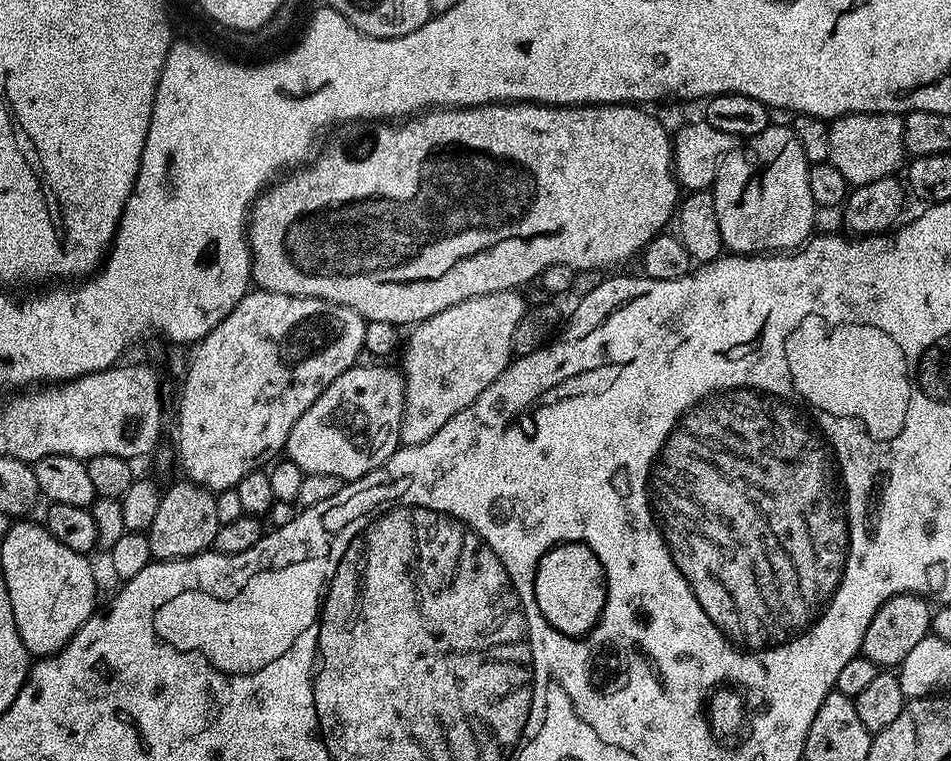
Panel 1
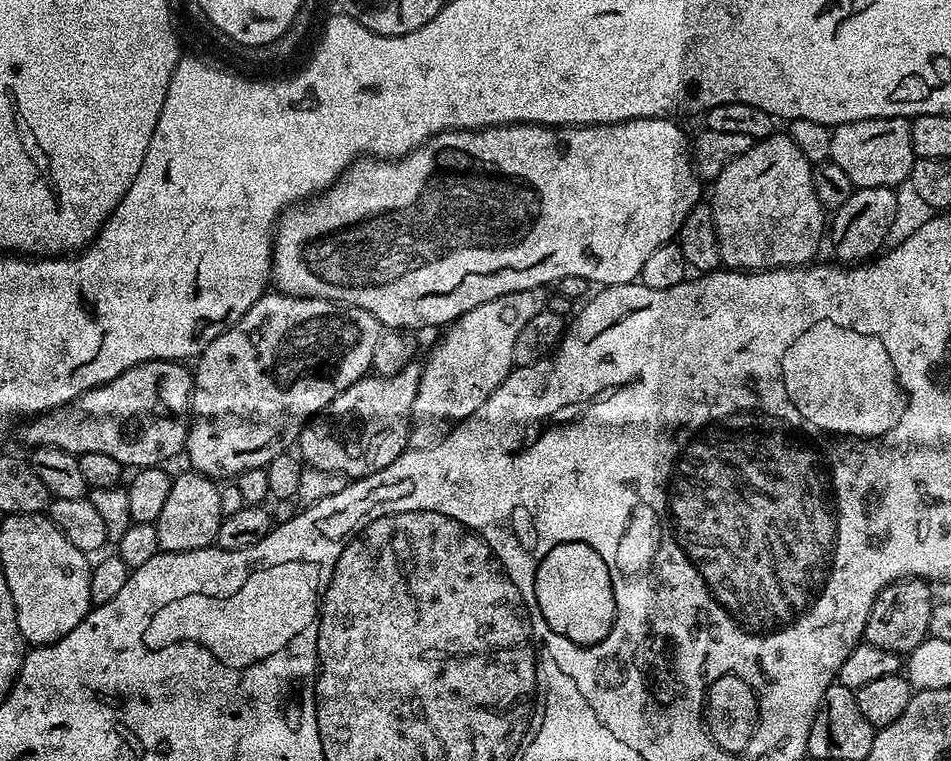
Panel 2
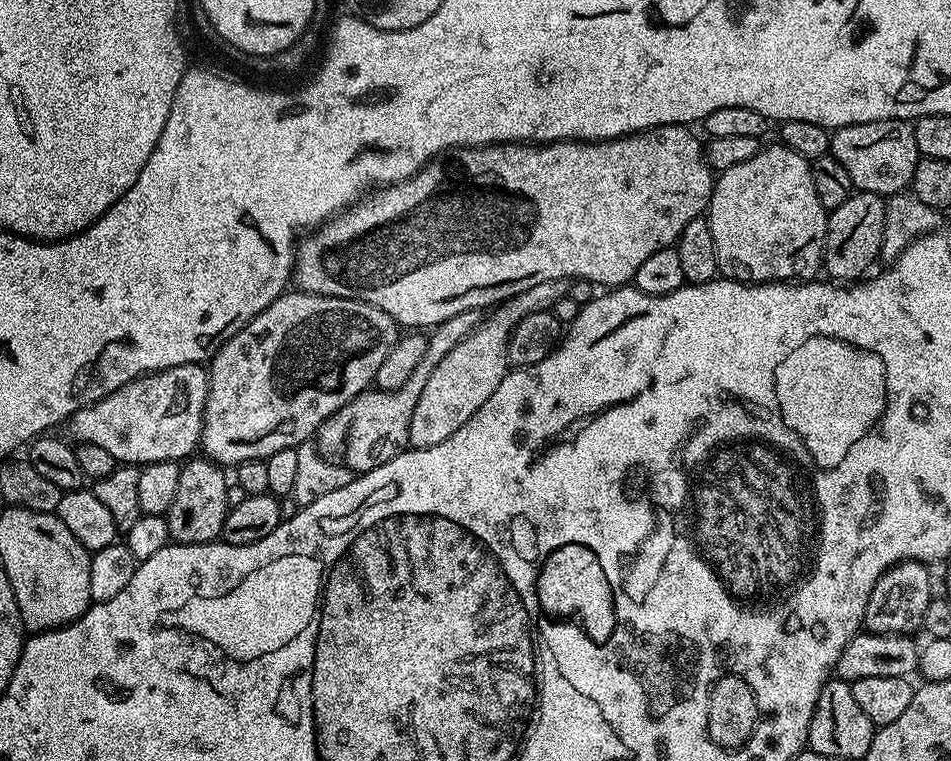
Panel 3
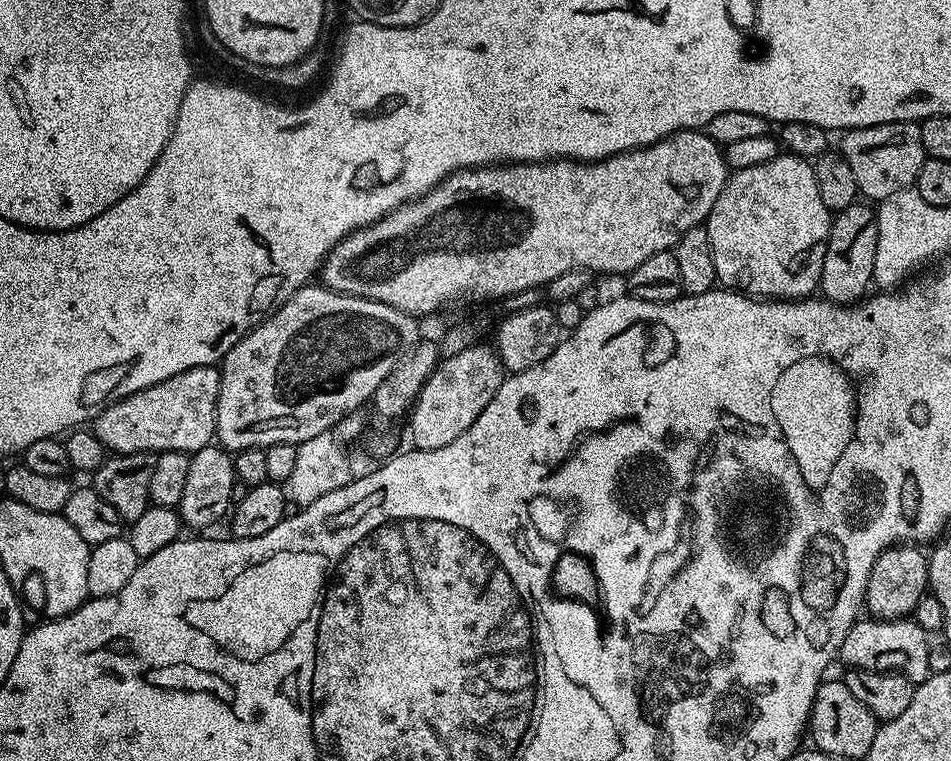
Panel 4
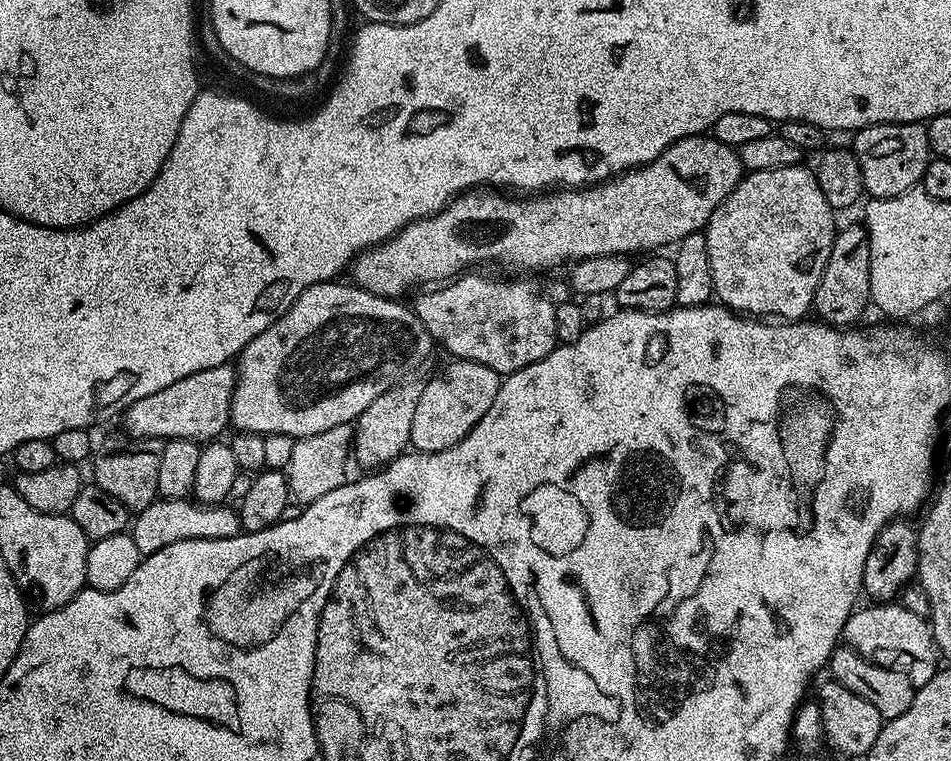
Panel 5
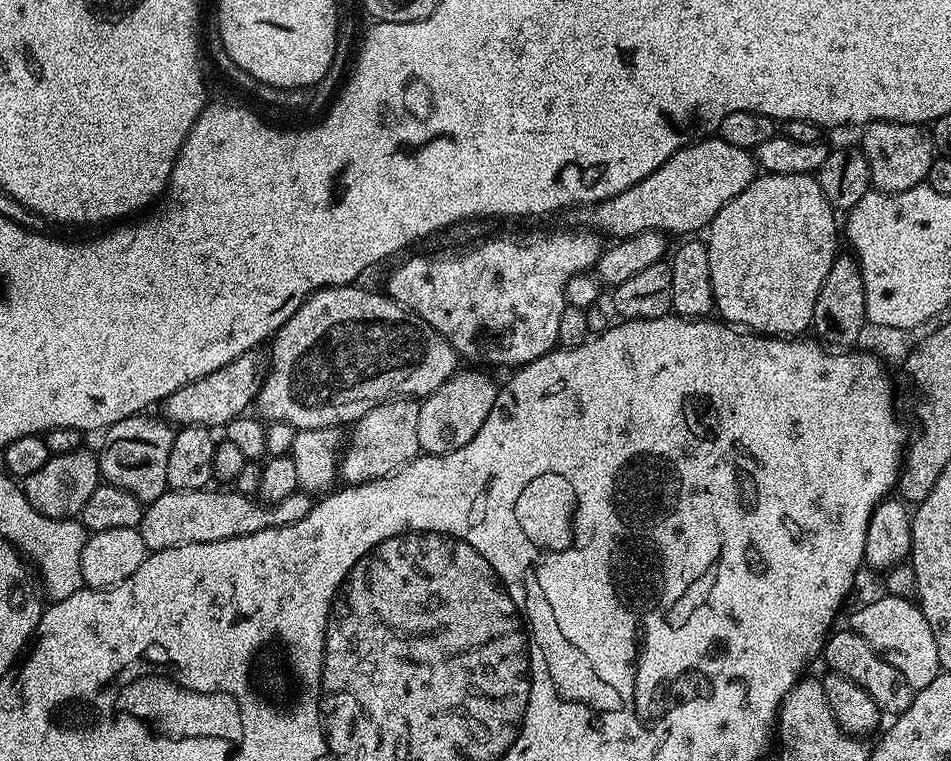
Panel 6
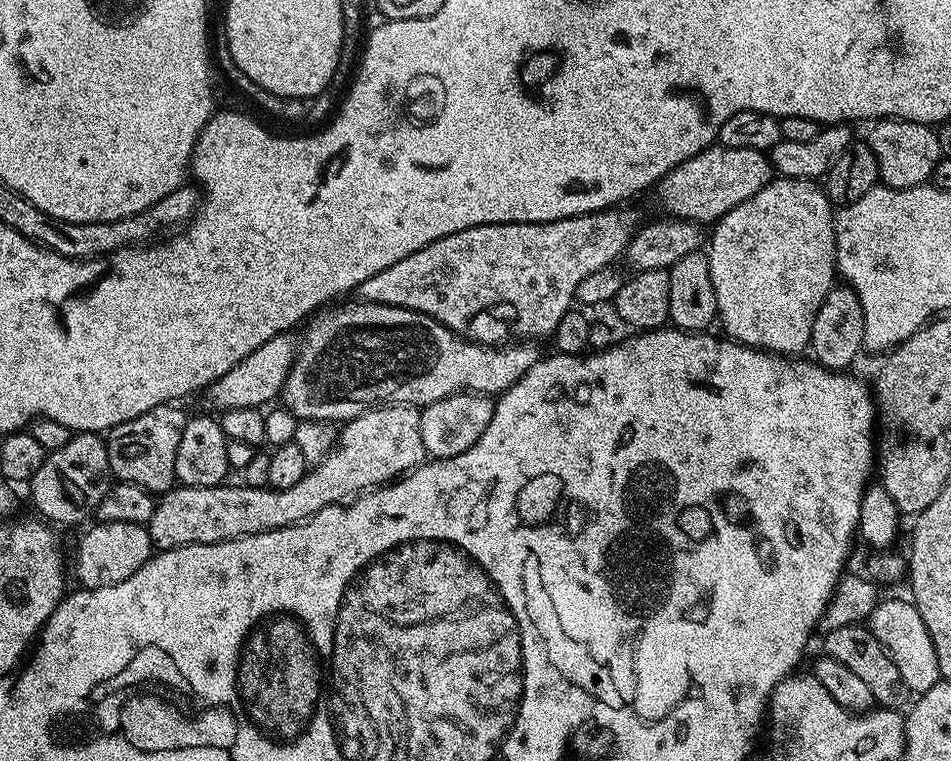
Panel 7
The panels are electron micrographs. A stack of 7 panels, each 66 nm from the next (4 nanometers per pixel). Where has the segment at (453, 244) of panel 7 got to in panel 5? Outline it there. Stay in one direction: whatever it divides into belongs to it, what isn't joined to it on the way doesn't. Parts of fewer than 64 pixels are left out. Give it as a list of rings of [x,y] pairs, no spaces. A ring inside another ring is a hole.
[[[469,270],[447,282],[441,283],[439,286],[429,287],[427,290],[419,293],[421,296],[417,298],[416,304],[414,303],[414,311],[416,317],[426,326],[426,330],[432,336],[433,341],[435,341],[439,347],[441,344],[441,346],[449,352],[449,357],[458,360],[470,360],[484,366],[490,366],[490,370],[499,372],[501,377],[509,376],[512,372],[522,370],[526,366],[530,366],[534,362],[538,362],[542,358],[550,355],[558,343],[556,331],[554,330],[554,310],[556,309],[556,305],[552,304],[545,296],[545,293],[542,291],[541,281],[532,280],[536,278],[508,278],[512,280],[499,280],[496,276],[483,276],[480,272],[483,271]]]

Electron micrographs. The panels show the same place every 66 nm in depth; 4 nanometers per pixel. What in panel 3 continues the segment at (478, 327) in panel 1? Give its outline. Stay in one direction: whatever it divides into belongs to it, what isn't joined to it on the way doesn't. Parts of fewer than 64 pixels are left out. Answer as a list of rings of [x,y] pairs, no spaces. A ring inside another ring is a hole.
[[[551,280],[538,282],[538,286],[522,290],[522,294],[514,294],[509,300],[493,307],[483,317],[479,328],[462,339],[434,367],[434,372],[414,407],[413,417],[410,418],[408,442],[411,447],[429,448],[438,446],[438,442],[446,442],[454,430],[462,427],[480,409],[482,402],[486,402],[486,398],[498,390],[502,378],[510,371],[508,339],[512,337],[513,330],[530,314],[551,310],[558,298],[568,296],[568,286],[568,280]]]

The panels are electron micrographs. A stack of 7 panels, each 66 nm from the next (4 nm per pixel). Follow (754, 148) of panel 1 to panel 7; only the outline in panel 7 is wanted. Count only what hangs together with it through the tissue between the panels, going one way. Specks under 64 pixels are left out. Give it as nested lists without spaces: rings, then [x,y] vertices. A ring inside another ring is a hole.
[[[773,178],[754,198],[746,198],[746,202],[738,202],[734,210],[727,212],[723,218],[715,221],[711,229],[710,239],[706,244],[706,255],[710,266],[710,282],[714,282],[714,298],[716,299],[716,315],[718,324],[725,328],[731,339],[747,348],[759,348],[762,352],[775,352],[778,356],[795,357],[809,347],[812,342],[814,318],[818,318],[818,306],[826,298],[838,280],[836,271],[836,229],[834,227],[834,205],[828,198],[828,193],[819,183],[811,180],[795,180],[794,178]]]

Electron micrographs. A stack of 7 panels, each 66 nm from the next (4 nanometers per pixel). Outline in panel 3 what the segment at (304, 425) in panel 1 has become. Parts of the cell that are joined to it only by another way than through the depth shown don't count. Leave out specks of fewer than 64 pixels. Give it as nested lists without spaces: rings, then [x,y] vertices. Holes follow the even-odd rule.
[[[472,309],[448,318],[437,324],[429,333],[426,353],[422,361],[408,377],[404,386],[396,391],[382,391],[377,388],[356,396],[323,423],[316,435],[316,445],[329,459],[339,460],[355,473],[369,472],[395,458],[409,447],[410,418],[418,404],[422,389],[430,380],[434,367],[442,362],[462,339],[479,328],[484,314],[481,309]]]

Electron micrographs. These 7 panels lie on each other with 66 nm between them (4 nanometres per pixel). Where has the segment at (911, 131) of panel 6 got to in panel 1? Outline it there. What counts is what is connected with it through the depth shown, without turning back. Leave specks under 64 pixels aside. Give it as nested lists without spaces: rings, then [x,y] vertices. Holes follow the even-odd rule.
[[[855,112],[849,116],[837,116],[828,125],[830,130],[830,154],[827,163],[838,166],[842,178],[849,186],[876,182],[883,176],[896,176],[906,160],[904,150],[904,116],[895,112]]]

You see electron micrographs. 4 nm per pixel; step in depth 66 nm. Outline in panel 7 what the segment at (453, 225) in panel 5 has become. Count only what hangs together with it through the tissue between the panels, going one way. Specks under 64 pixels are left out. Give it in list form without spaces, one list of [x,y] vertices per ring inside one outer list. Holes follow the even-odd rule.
[[[713,146],[674,166],[674,170],[667,172],[655,185],[654,193],[669,217],[708,226],[734,210],[738,202],[754,198],[754,194],[758,194],[758,190],[762,190],[773,178],[772,162],[765,153]]]

